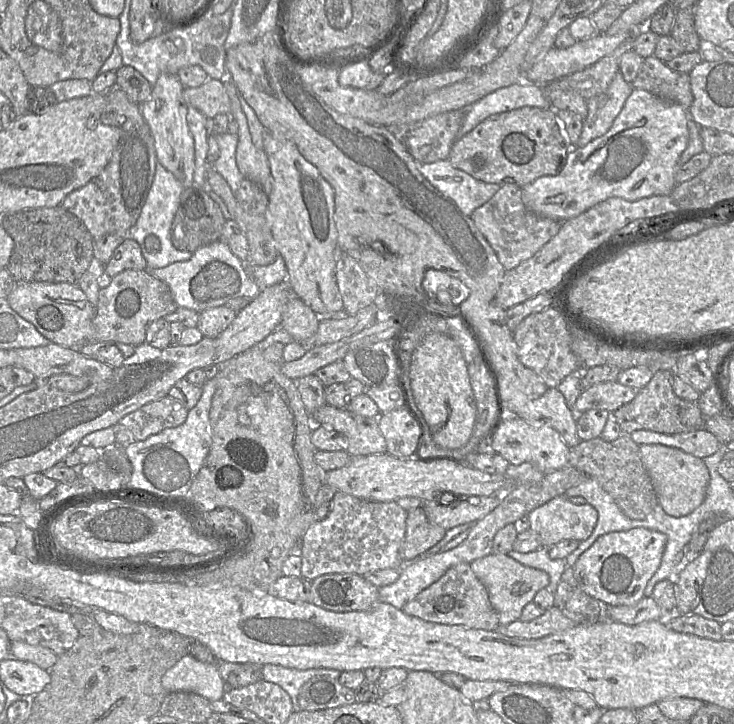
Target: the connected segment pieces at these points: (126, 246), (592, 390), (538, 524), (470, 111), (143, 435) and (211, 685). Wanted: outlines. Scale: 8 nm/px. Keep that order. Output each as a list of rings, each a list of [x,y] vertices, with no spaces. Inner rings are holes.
[[[124,238],[105,265],[105,272],[112,278],[128,269],[147,270],[149,268],[140,245],[133,239]]]
[[[618,381],[598,383],[580,393],[574,412],[580,414],[590,409],[600,409],[613,413],[622,405],[631,402],[637,392]]]
[[[559,495],[528,513],[529,529],[536,532],[541,548],[551,548],[563,540],[586,540],[593,532],[598,512],[589,503],[574,504]]]
[[[519,80],[510,86],[499,88],[465,109],[464,121],[457,133],[457,139],[492,115],[525,106],[551,108],[541,85]]]
[[[167,395],[124,416],[118,424],[132,433],[134,441],[143,441],[164,429],[180,426],[188,411],[180,401]]]
[[[191,654],[168,669],[161,683],[168,693],[191,692],[210,702],[222,699],[226,691],[226,682],[221,678],[217,665],[202,662]]]

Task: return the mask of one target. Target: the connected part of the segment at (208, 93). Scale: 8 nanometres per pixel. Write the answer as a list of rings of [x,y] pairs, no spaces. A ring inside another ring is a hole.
[[[208,78],[201,86],[184,88],[183,99],[207,118],[230,113],[230,99],[221,80]]]

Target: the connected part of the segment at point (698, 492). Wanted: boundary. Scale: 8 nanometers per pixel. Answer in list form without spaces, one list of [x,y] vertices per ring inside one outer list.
[[[661,444],[639,446],[642,463],[650,477],[658,503],[666,514],[677,518],[686,516],[702,504],[710,480],[703,459]]]

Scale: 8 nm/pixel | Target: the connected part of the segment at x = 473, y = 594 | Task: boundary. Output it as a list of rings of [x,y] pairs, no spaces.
[[[464,562],[449,568],[439,580],[407,602],[401,610],[405,614],[438,624],[462,625],[487,631],[495,631],[500,626],[485,585],[474,574],[471,565]]]

